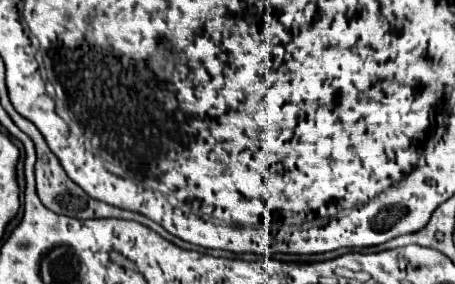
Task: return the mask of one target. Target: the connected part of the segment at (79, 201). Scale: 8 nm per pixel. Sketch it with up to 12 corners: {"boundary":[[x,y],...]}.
{"boundary":[[40,132],[36,192],[46,208],[74,218],[136,220],[162,238],[144,214],[94,200],[68,180]]}

